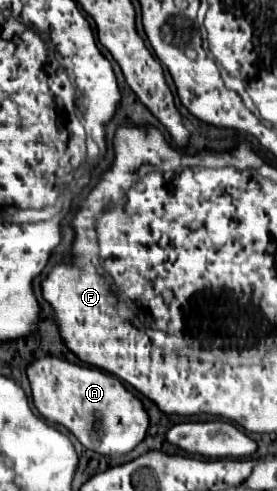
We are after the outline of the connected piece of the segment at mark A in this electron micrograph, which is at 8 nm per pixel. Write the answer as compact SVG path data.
M44 357L28 367L36 409L52 423L66 427L86 449L100 455L126 455L144 437L150 417L142 401L120 379L98 369L80 367L56 357Z

